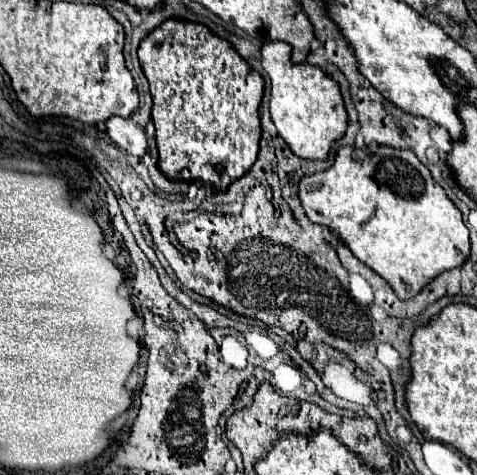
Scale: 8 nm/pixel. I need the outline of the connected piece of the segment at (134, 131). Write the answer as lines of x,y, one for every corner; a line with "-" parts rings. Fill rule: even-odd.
111,117
107,121
107,133
113,139
113,143
117,147
125,149
127,153
131,153
135,157
143,157
147,153
145,131
139,125
135,125
131,119

